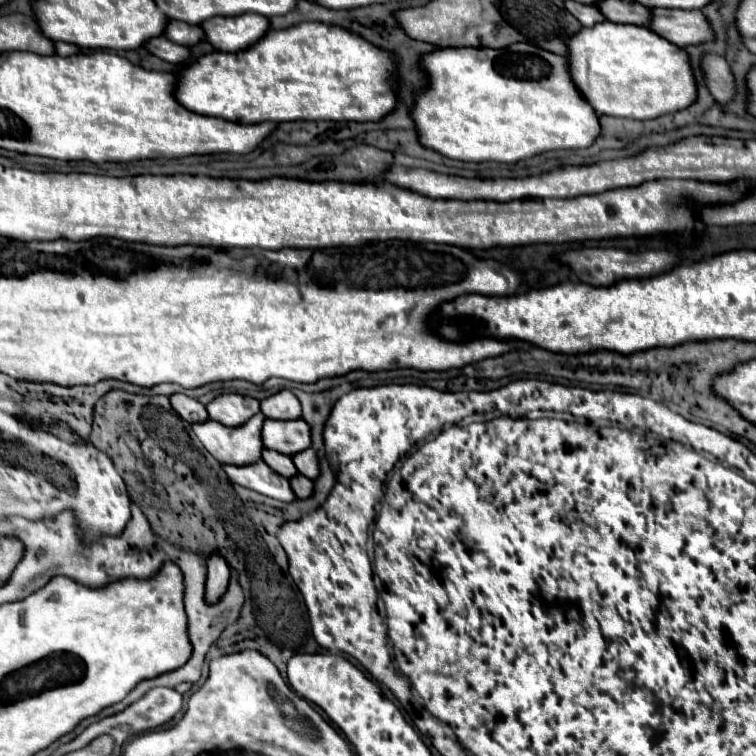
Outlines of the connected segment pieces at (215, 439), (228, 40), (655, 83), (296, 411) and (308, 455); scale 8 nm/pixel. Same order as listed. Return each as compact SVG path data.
M258 413L242 427L226 427L218 421L206 421L192 425L192 429L222 465L250 465L262 459L262 423L264 415Z
M244 13L242 17L214 17L214 21L204 21L202 31L206 33L206 41L216 49L216 51L228 51L228 53L238 53L256 43L266 31L270 29L266 17L258 17L258 13Z
M602 21L594 27L582 27L566 47L574 85L598 115L656 119L696 101L696 81L688 55L646 27Z
M280 391L262 401L262 413L268 419L298 419L300 417L300 401L292 391Z
M306 449L306 451L302 451L302 453L296 453L296 455L292 457L292 461L294 461L294 465L298 467L298 471L300 471L302 475L306 475L308 479L314 481L314 479L318 477L320 467L318 467L318 459L316 459L314 449Z

